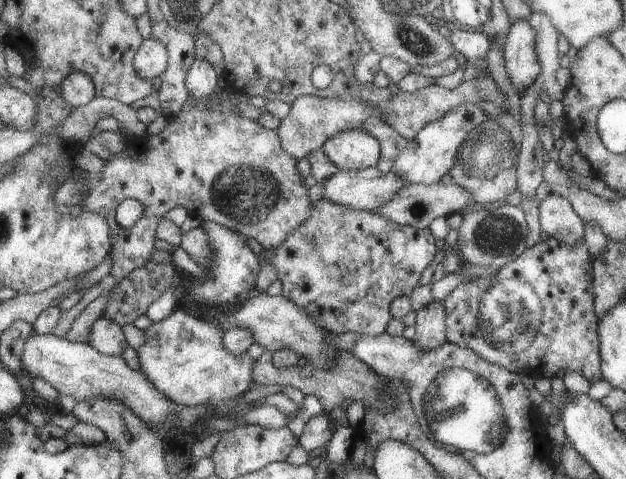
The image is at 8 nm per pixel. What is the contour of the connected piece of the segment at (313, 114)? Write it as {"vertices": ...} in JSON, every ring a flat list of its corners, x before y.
{"vertices":[[299,96,290,106,290,112,280,120,279,126,275,132,279,134,280,144,285,153,289,154,297,161,307,157,313,150,322,147,322,145,334,135,341,132,353,131,354,129,363,130,363,126,370,119,383,121,388,114,375,105,369,105,361,100,352,99,329,99,315,96]]}

